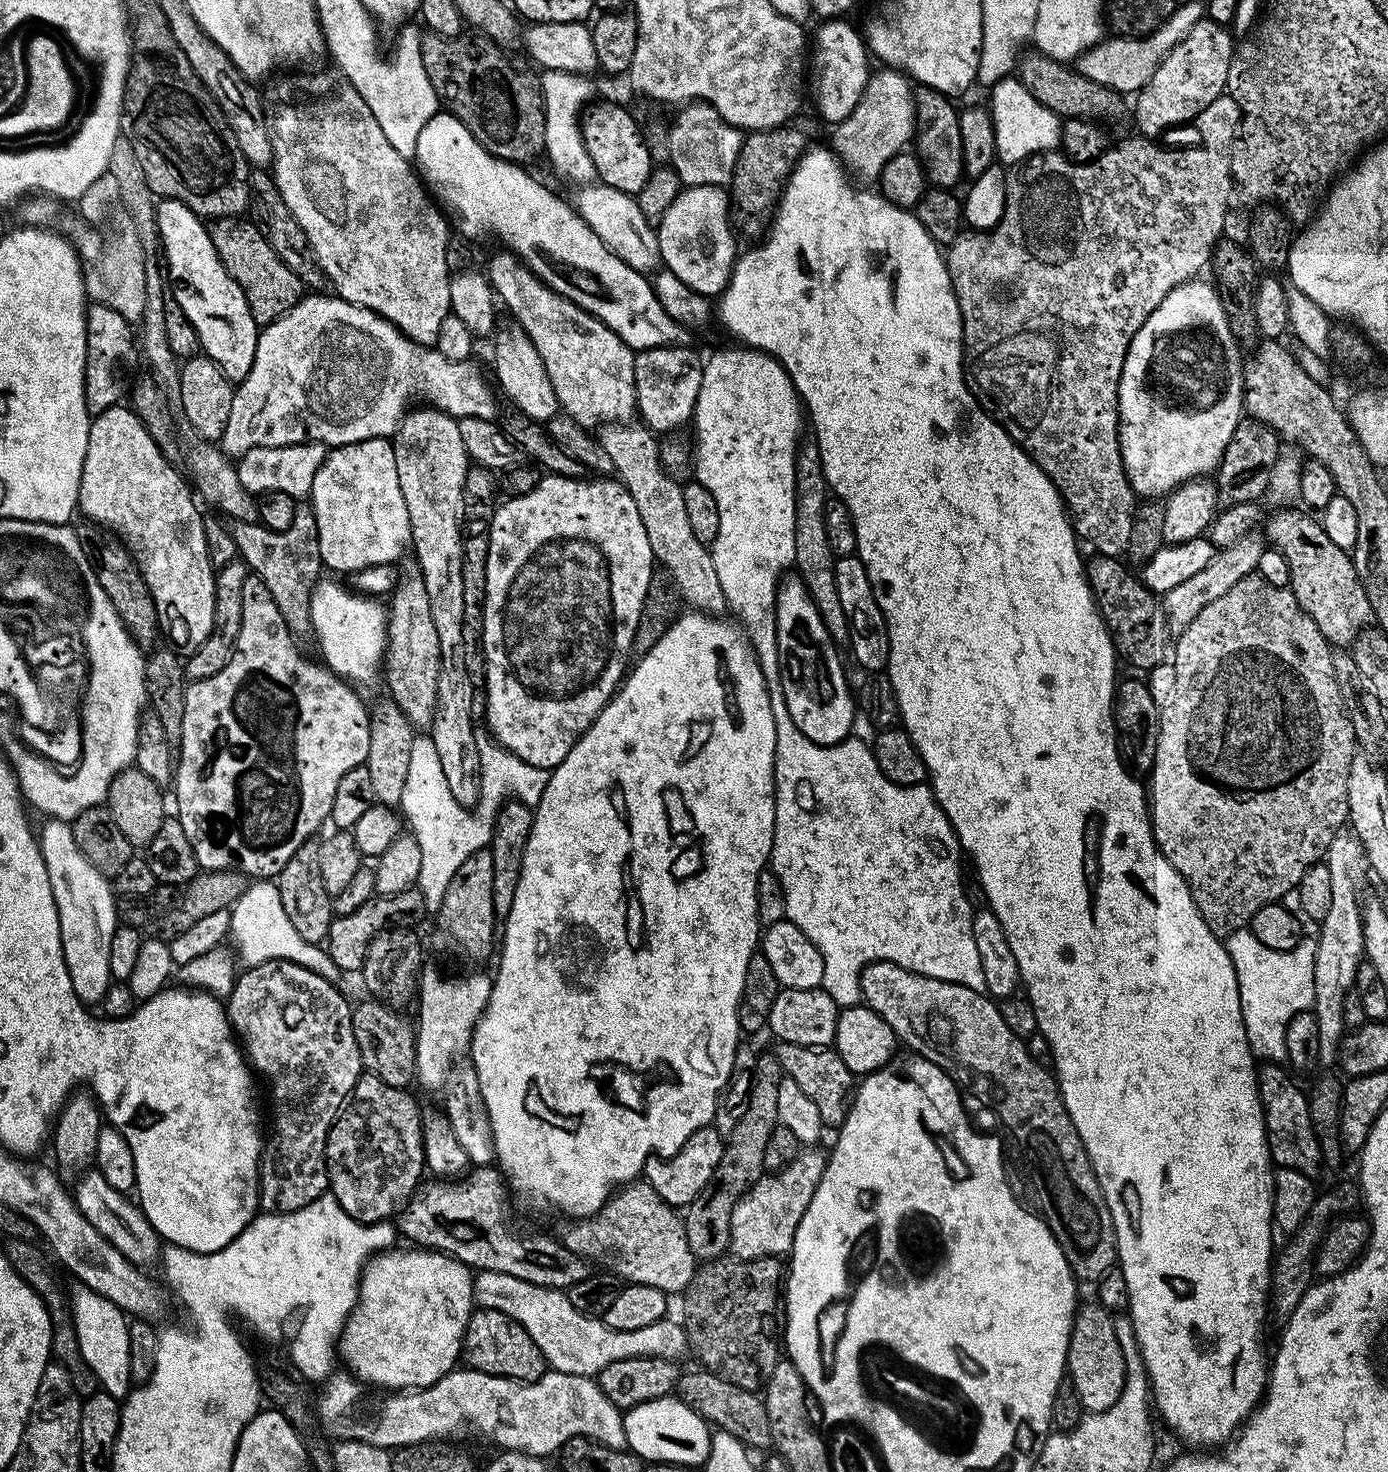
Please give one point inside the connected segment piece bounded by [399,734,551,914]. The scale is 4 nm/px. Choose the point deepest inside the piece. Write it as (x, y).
(446, 832)

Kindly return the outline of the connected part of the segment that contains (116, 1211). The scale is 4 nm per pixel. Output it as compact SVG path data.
M89 1170L77 1180L80 1181L76 1184L76 1190L74 1189L76 1206L98 1234L104 1236L131 1264L145 1266L155 1256L157 1259L162 1244L139 1203L131 1204L125 1193L114 1190L114 1186L110 1186L110 1182L102 1178L99 1170Z

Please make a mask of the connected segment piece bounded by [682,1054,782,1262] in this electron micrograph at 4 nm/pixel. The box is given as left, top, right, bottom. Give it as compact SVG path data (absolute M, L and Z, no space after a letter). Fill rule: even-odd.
M757 1055L756 1068L750 1075L751 1084L746 1093L743 1112L738 1118L737 1125L730 1130L725 1139L722 1159L718 1161L718 1170L714 1170L714 1178L706 1182L702 1194L698 1194L698 1198L694 1198L694 1202L690 1202L683 1209L682 1219L686 1238L697 1261L712 1262L728 1252L728 1231L732 1225L732 1211L736 1208L736 1203L743 1198L744 1193L760 1179L765 1171L763 1158L766 1144L770 1142L770 1134L780 1123L778 1082L781 1075L780 1064L776 1061L775 1055Z

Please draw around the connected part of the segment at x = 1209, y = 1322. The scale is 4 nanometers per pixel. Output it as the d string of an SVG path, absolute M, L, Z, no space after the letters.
M812 146L805 151L804 155L796 163L796 167L788 175L788 182L784 185L784 190L780 194L780 203L776 206L772 223L766 235L759 242L753 243L756 245L749 252L741 251L737 255L736 262L732 266L732 277L729 278L728 285L724 287L724 291L718 297L720 320L724 323L725 330L736 339L733 341L750 348L756 348L759 352L766 352L769 356L775 356L776 361L784 367L786 374L791 378L792 384L796 388L797 396L800 397L803 407L806 409L807 419L808 416L812 419L813 433L811 432L811 435L814 437L820 451L822 470L828 487L834 493L835 499L843 502L852 515L854 530L856 531L855 555L859 556L862 566L866 566L866 574L870 578L874 598L878 598L878 606L886 618L886 630L890 638L890 658L888 659L886 675L888 681L892 684L896 701L900 707L899 723L907 732L908 737L914 742L918 754L922 754L922 762L926 762L931 790L936 796L936 801L940 804L940 809L946 814L948 821L951 822L956 837L960 839L963 855L967 859L969 856L972 859L973 866L976 867L976 876L980 879L980 888L984 891L985 898L988 899L985 900L987 907L992 909L993 914L998 918L998 922L1002 922L1002 930L1006 930L1006 942L1010 942L1010 950L1014 950L1014 962L1018 962L1023 987L1025 989L1028 987L1026 997L1032 1004L1034 1014L1037 1016L1038 1032L1046 1038L1046 1042L1049 1043L1049 1048L1052 1051L1051 1067L1054 1069L1056 1082L1060 1086L1064 1105L1078 1130L1078 1138L1082 1138L1094 1174L1102 1186L1104 1205L1112 1215L1112 1228L1116 1231L1118 1268L1119 1271L1123 1272L1128 1287L1127 1311L1133 1320L1136 1340L1140 1346L1141 1357L1144 1359L1145 1370L1148 1371L1150 1396L1154 1401L1155 1411L1157 1408L1160 1411L1161 1418L1182 1439L1189 1440L1192 1444L1221 1443L1220 1445L1223 1445L1233 1439L1237 1429L1252 1415L1257 1407L1258 1398L1263 1397L1266 1391L1270 1375L1266 1356L1264 1360L1264 1348L1260 1345L1260 1335L1264 1332L1264 1304L1266 1308L1272 1282L1272 1265L1274 1263L1274 1248L1272 1252L1272 1232L1274 1233L1272 1199L1274 1198L1274 1186L1276 1185L1272 1155L1268 1149L1268 1131L1264 1125L1264 1107L1260 1101L1260 1091L1256 1085L1258 1060L1257 1057L1253 1056L1252 1047L1246 1038L1246 1026L1242 1018L1242 1006L1240 1005L1238 978L1234 970L1234 962L1230 962L1230 954L1225 941L1221 937L1214 935L1210 930L1210 926L1206 926L1206 922L1202 918L1202 914L1198 910L1198 906L1194 902L1182 874L1178 874L1178 870L1174 870L1174 866L1170 866L1170 862L1161 854L1160 847L1157 846L1152 833L1150 804L1146 799L1145 785L1143 783L1140 785L1135 780L1137 777L1129 771L1122 759L1122 748L1118 743L1118 733L1114 719L1114 697L1118 687L1118 675L1116 676L1118 653L1116 647L1112 644L1112 634L1108 631L1104 619L1100 616L1096 600L1092 596L1092 591L1088 585L1086 560L1085 557L1080 557L1081 545L1078 543L1076 529L1072 527L1068 509L1065 508L1064 500L1060 497L1060 491L1054 486L1054 482L1050 482L1050 478L1046 473L1012 441L1010 434L1006 434L1004 427L976 401L974 394L968 389L967 382L964 381L962 314L958 310L958 298L952 289L950 274L948 273L948 261L941 245L935 244L930 238L930 234L926 234L926 230L922 230L922 222L918 222L918 218L909 209L891 204L879 191L867 192L864 189L867 187L864 186L851 188L848 185L848 180L850 181L849 173L844 165L840 163L840 157L827 147L824 148Z

